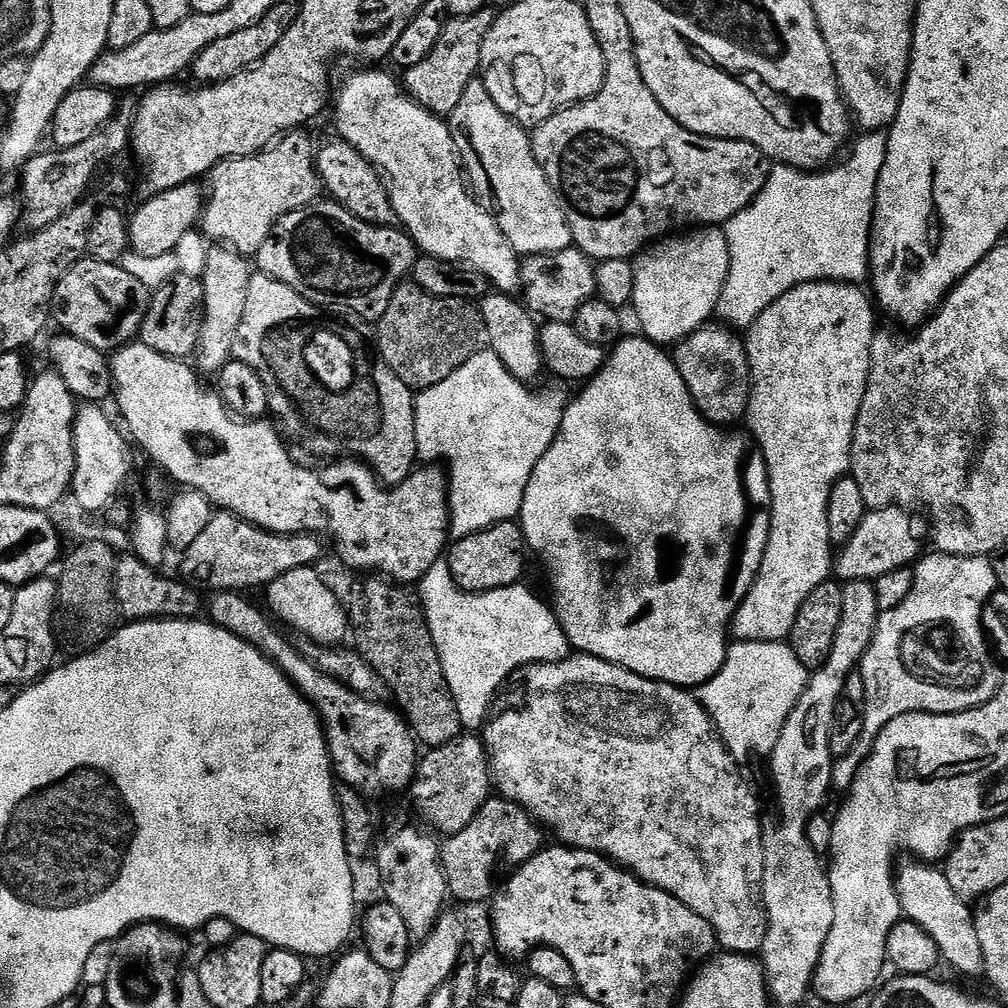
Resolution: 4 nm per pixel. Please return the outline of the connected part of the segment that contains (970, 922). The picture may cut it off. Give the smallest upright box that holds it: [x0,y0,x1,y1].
[895,862,984,976]

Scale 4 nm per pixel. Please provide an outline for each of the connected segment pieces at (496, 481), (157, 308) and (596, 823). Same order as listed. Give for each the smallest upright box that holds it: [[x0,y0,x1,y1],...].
[[414,350,566,540],[139,276,204,360],[482,654,768,954]]

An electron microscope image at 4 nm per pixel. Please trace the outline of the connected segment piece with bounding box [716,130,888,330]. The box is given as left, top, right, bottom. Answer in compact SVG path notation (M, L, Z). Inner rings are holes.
M864 132L861 137L856 145L851 145L852 153L850 148L843 157L844 161L841 159L823 170L804 172L789 164L776 164L769 171L768 180L760 193L723 225L730 250L730 270L726 274L716 312L725 325L736 330L751 328L758 314L762 314L766 306L778 302L778 298L782 298L782 294L786 294L795 284L837 280L839 284L859 285L869 279L868 247L872 237L872 211L876 205L878 178L886 162L888 132Z

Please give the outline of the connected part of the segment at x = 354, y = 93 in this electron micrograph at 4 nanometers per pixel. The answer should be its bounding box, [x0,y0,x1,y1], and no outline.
[334,72,521,294]

